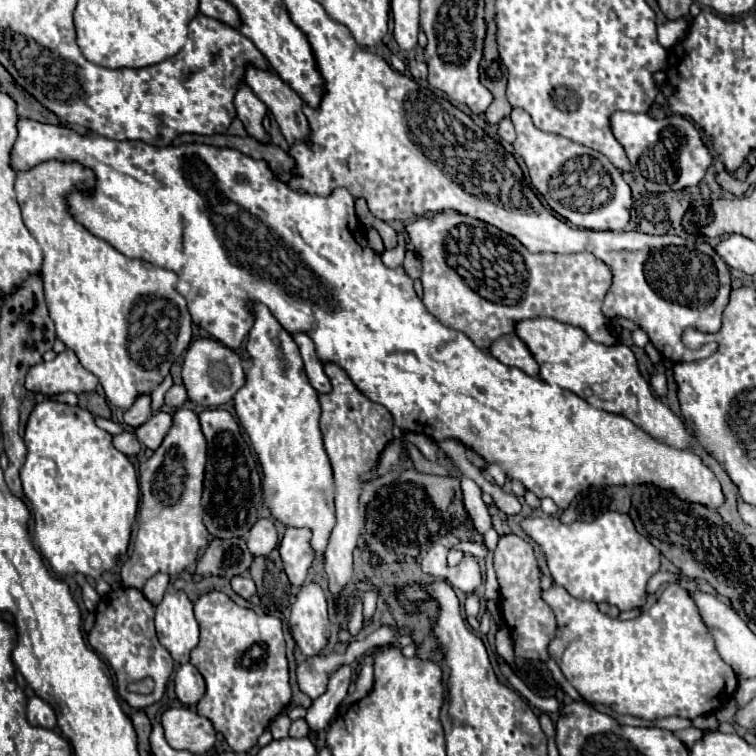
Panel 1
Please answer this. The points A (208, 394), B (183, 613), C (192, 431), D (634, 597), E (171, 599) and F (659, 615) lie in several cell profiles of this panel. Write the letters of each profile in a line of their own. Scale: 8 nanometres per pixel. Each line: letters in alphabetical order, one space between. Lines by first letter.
A
B E
C
D
F

